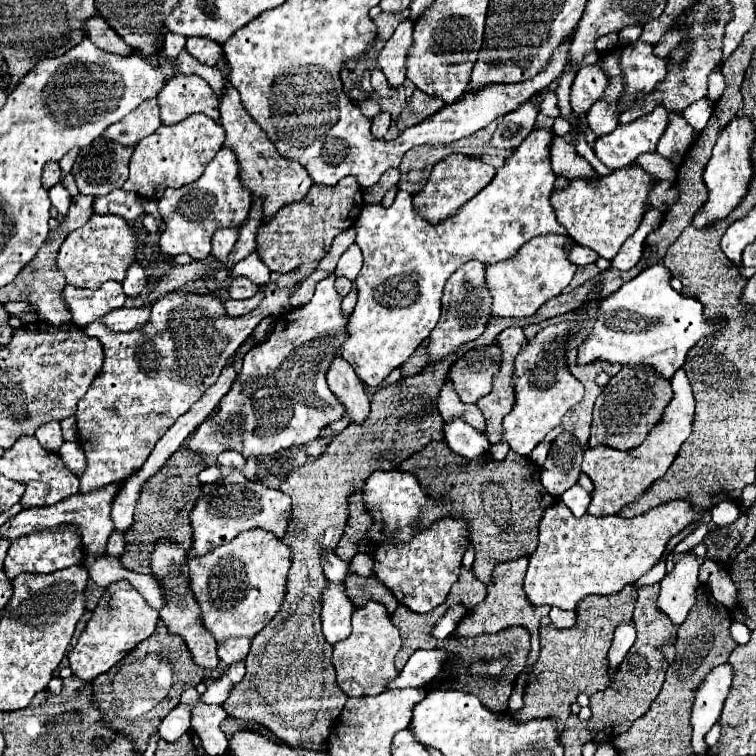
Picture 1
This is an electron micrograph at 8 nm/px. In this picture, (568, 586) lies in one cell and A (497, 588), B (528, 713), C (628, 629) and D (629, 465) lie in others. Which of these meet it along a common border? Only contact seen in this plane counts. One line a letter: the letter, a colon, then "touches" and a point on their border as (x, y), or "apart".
A: touches (526, 592)
B: touches (602, 595)
C: apart
D: touches (601, 515)

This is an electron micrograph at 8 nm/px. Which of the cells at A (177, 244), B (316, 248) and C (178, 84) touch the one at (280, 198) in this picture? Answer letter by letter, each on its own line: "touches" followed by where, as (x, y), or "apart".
A: touches (239, 170)
B: touches (291, 203)
C: touches (218, 109)

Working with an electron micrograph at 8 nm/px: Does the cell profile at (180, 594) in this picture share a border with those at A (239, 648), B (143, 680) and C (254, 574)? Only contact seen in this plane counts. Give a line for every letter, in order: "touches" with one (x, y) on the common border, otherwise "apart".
A: touches (218, 654)
B: touches (185, 644)
C: touches (198, 603)

